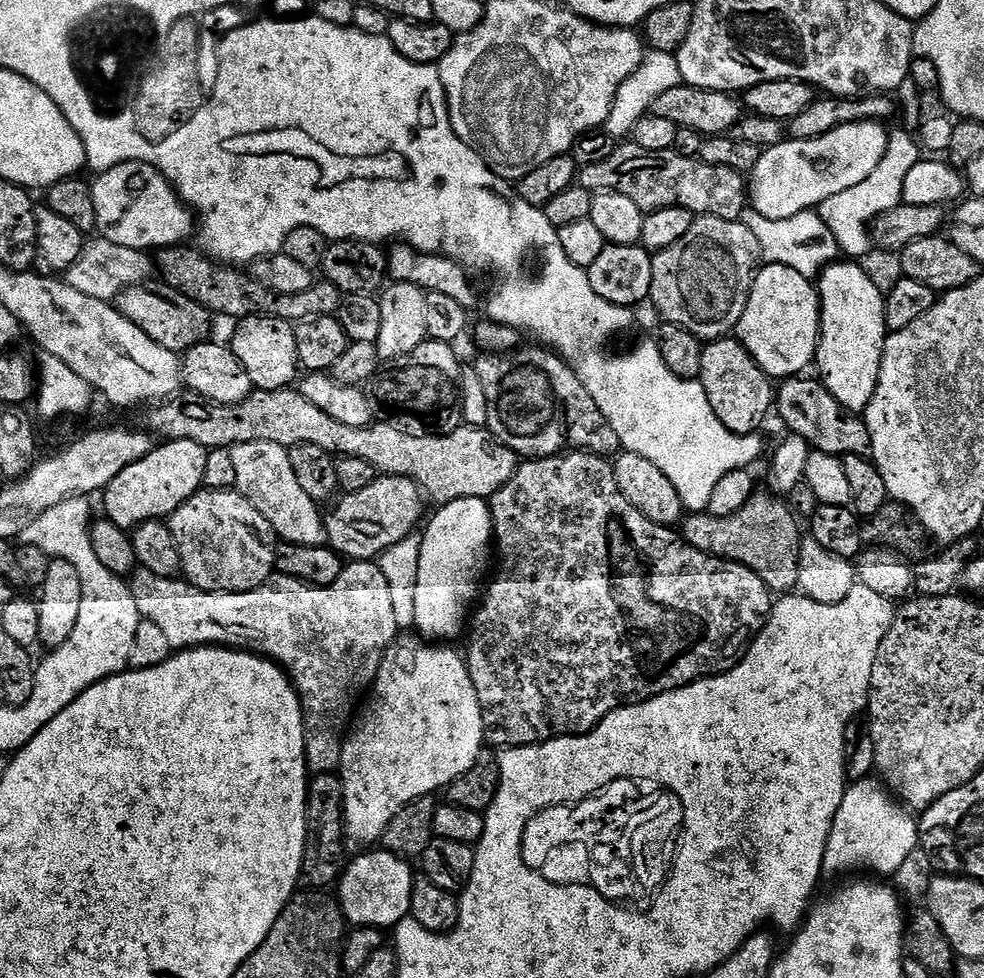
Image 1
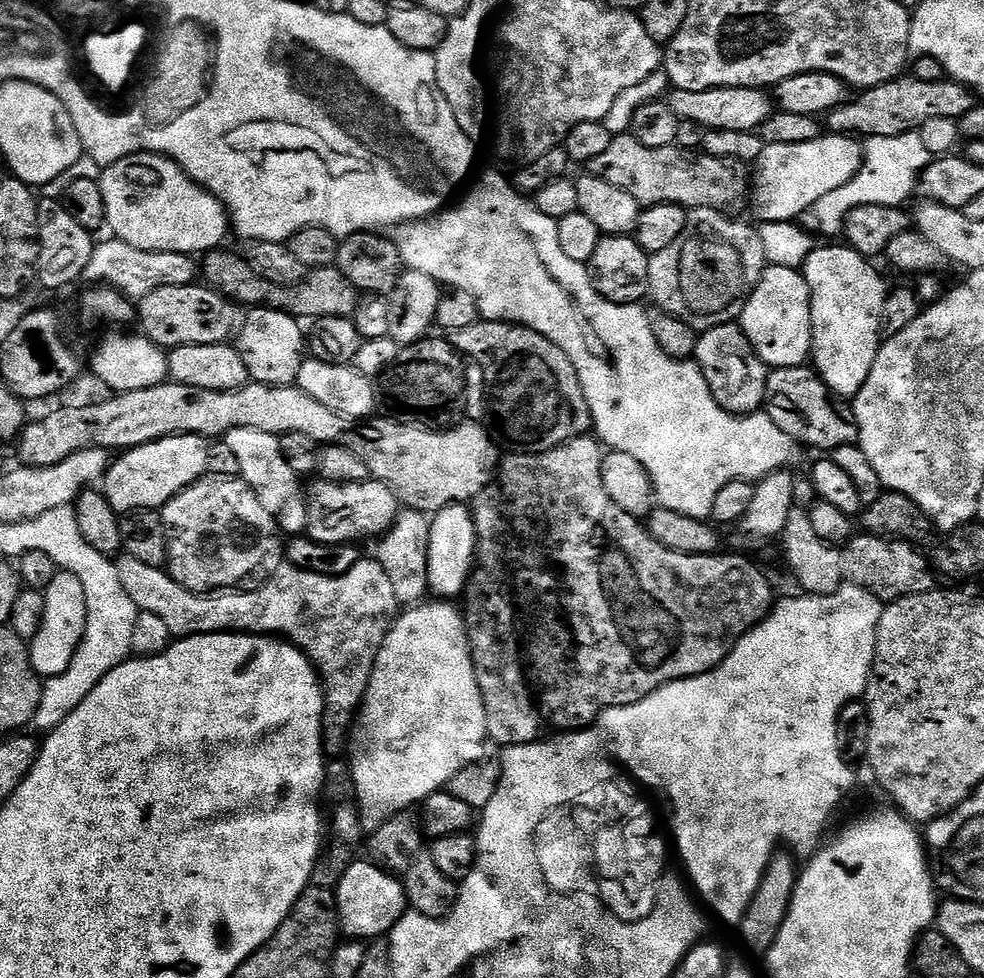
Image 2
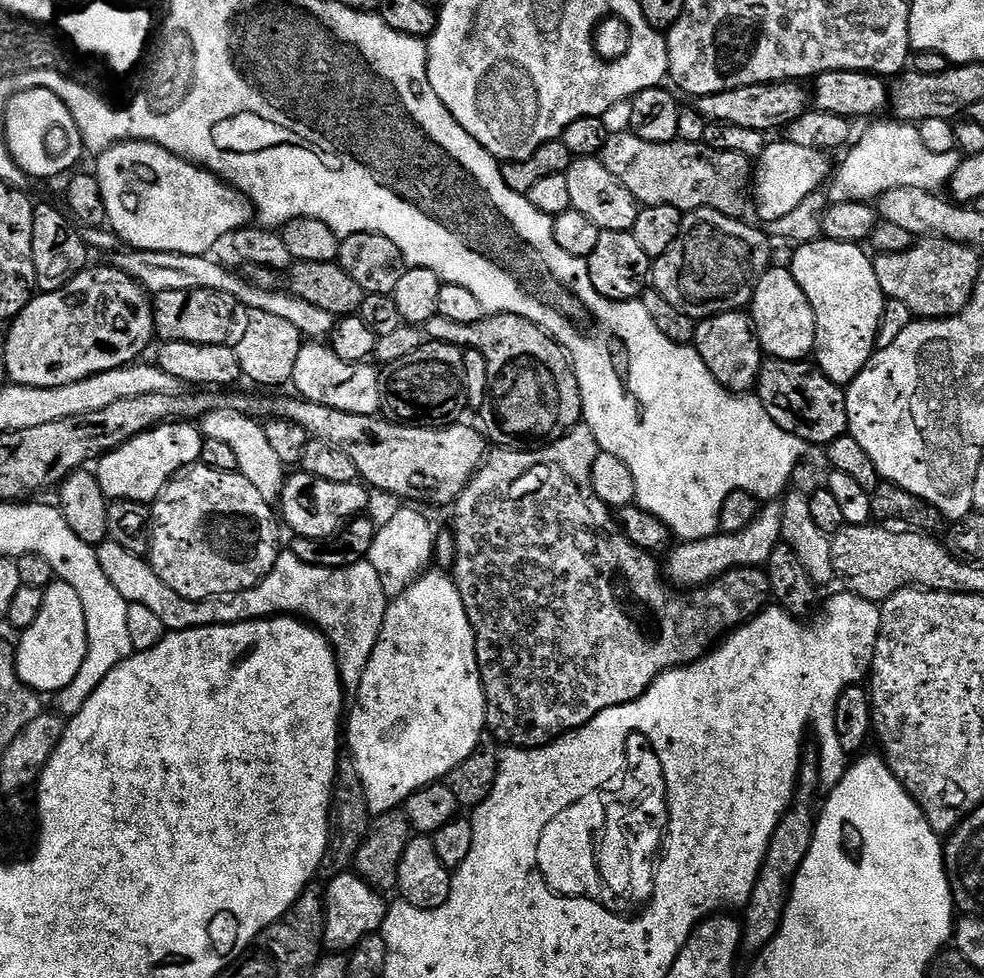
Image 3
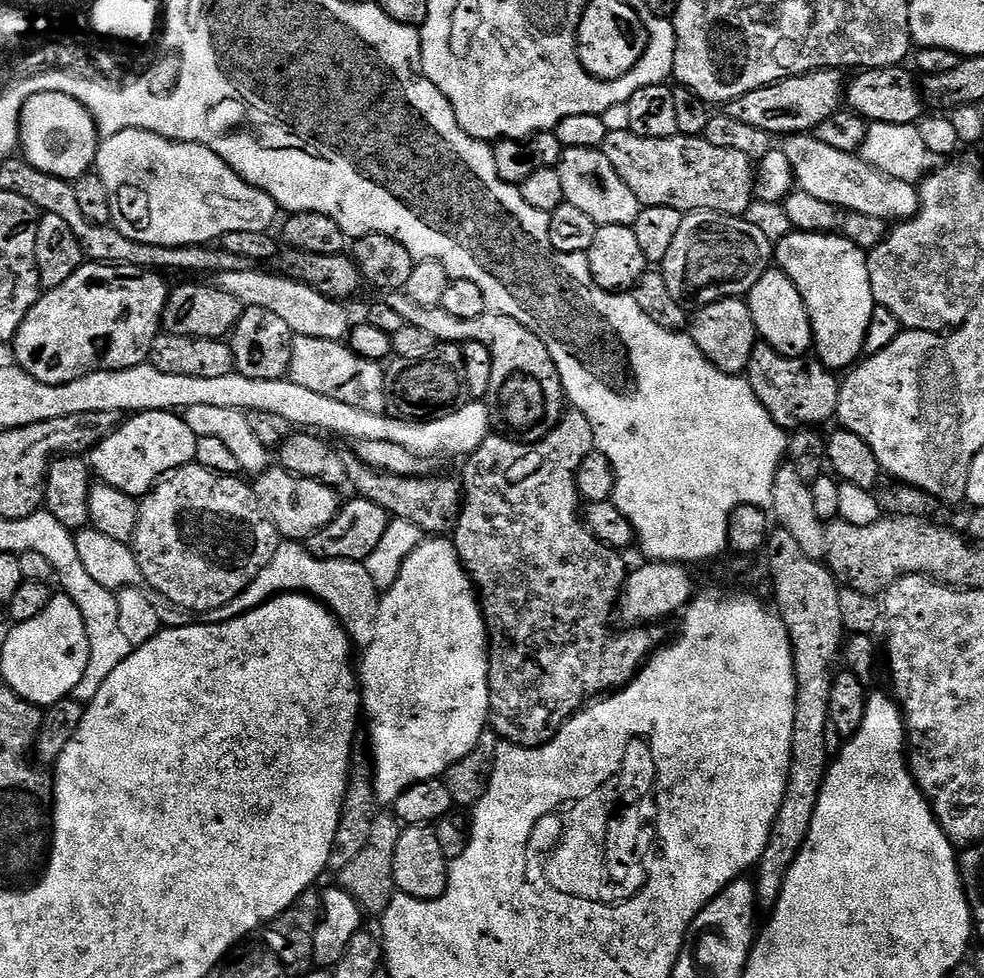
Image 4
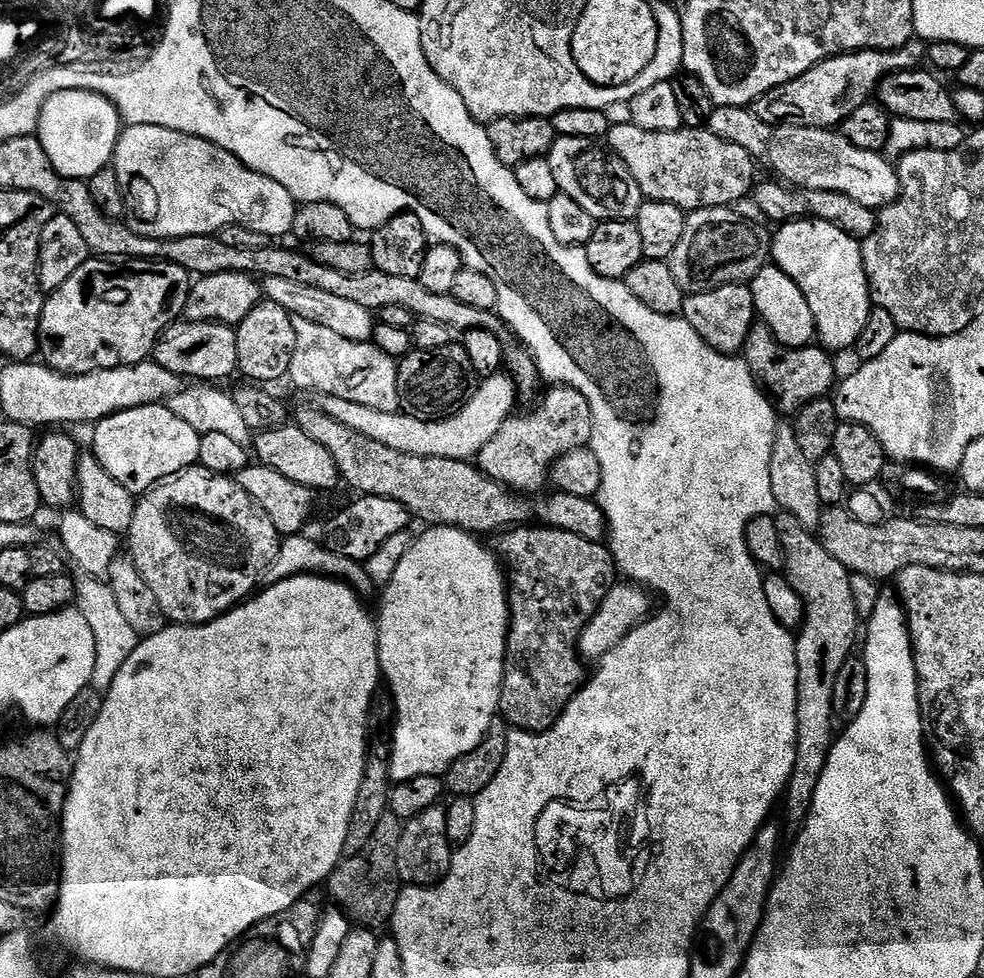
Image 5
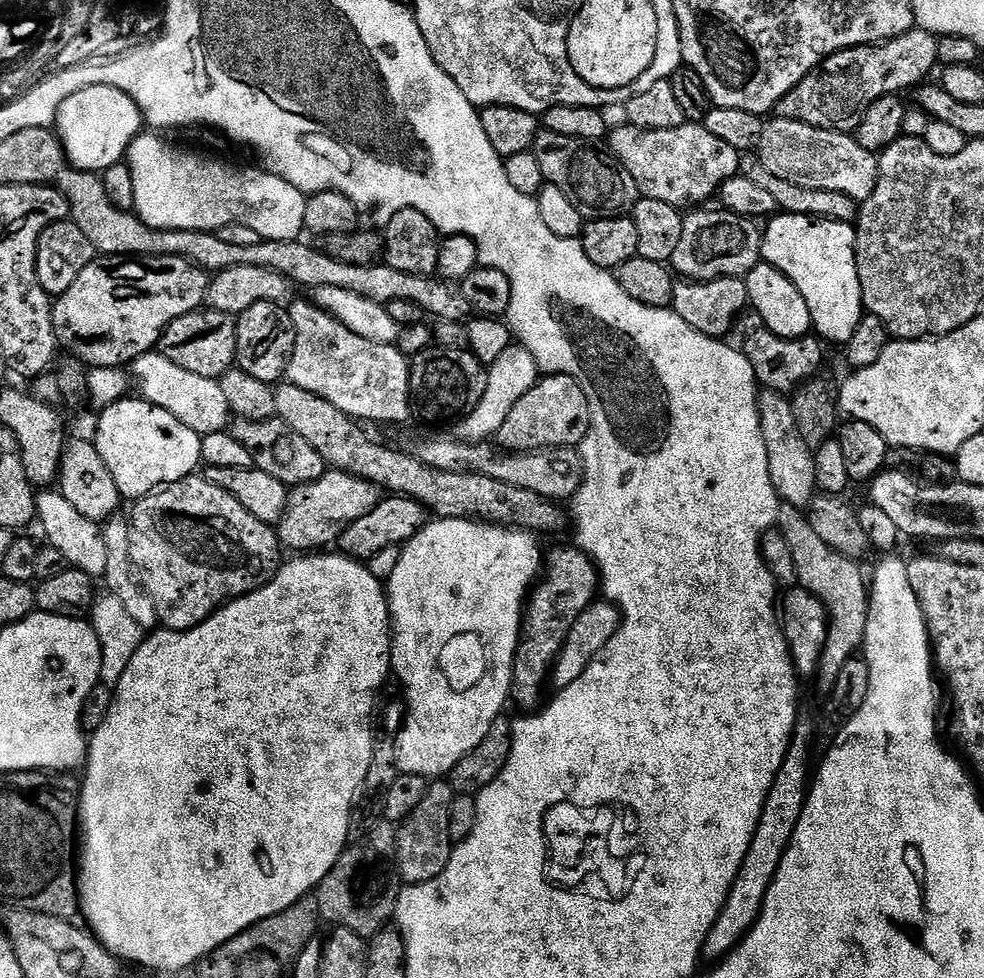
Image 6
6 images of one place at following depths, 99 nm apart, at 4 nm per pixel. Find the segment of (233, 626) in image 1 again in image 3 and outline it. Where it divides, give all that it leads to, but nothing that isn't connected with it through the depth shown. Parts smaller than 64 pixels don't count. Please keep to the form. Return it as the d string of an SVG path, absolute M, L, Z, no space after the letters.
M107 539L96 548L96 553L102 572L110 578L110 586L116 587L118 594L122 594L129 604L147 606L152 613L158 614L165 629L173 632L209 628L215 624L241 624L244 620L262 620L285 614L303 618L332 644L340 682L348 694L360 689L362 674L366 674L370 654L374 654L374 646L380 640L382 622L390 603L386 590L382 590L378 570L367 562L349 568L319 568L302 562L291 550L284 550L274 562L270 574L250 590L209 600L187 600L182 594L174 594L174 590L154 574L145 557L130 554L130 550L118 546L118 542Z

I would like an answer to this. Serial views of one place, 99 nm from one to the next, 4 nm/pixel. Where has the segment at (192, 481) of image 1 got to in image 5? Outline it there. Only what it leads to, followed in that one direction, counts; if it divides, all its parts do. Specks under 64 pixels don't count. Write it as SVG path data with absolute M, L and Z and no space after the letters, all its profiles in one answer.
M163 403L147 404L141 408L131 408L125 412L115 412L95 425L96 433L92 436L91 455L98 458L102 470L114 478L114 482L126 486L133 494L143 494L155 488L164 480L177 476L179 472L193 467L198 461L198 446L201 433L194 430L178 414L174 414Z

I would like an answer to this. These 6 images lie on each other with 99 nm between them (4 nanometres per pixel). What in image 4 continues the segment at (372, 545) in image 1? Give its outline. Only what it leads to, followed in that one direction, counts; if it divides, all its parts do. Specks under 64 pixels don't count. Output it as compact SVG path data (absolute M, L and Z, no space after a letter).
M273 466L267 472L261 472L255 477L254 487L256 497L262 502L284 540L303 541L314 535L325 528L340 513L342 507L341 493L337 489L317 480L295 476L282 466Z

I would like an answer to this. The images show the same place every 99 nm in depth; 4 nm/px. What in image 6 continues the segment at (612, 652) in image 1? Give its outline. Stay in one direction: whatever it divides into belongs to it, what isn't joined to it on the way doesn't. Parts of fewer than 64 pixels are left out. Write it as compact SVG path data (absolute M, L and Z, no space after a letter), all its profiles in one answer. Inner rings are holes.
M548 374L518 398L514 410L510 410L506 422L496 431L494 440L503 451L513 454L538 452L541 448L571 448L580 445L591 425L590 402L582 386L569 376ZM575 546L556 548L547 553L542 564L542 575L531 589L524 609L524 619L520 626L520 645L516 651L516 661L512 671L511 699L516 700L520 710L536 710L541 707L540 691L550 676L550 669L556 663L570 626L590 605L594 603L600 588L600 573L597 572L592 557Z

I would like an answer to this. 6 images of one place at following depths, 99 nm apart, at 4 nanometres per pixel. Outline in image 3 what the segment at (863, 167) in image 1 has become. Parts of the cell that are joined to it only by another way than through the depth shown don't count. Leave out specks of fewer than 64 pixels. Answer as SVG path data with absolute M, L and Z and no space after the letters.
M769 143L754 164L754 212L756 208L764 222L786 217L811 192L817 191L824 179L823 184L829 179L828 160L825 153L805 150L802 146Z

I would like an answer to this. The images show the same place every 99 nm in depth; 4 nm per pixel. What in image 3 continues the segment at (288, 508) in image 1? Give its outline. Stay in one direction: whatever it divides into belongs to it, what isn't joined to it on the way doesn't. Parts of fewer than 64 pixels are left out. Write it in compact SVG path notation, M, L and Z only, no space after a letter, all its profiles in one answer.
M223 407L208 412L199 421L198 427L205 440L226 442L226 446L230 446L231 452L238 458L238 471L250 478L262 498L269 502L279 501L286 479L286 465L278 462L278 453L270 447L264 424L259 419L235 412L233 408Z

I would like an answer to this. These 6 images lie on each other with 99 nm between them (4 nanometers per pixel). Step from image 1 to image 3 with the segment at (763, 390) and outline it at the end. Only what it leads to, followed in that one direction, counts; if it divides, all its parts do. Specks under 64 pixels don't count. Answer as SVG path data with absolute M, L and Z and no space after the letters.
M747 311L727 312L699 321L694 341L696 353L704 359L710 374L733 394L748 394L757 387L760 379L762 349L756 339L756 329Z

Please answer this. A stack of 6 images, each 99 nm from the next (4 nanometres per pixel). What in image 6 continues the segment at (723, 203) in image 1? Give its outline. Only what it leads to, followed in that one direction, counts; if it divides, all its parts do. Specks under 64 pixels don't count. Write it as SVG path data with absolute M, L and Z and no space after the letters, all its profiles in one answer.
M685 122L674 130L642 130L633 124L611 129L610 151L634 178L634 186L645 200L666 202L681 210L704 206L728 180L741 175L741 153L714 138L700 122Z

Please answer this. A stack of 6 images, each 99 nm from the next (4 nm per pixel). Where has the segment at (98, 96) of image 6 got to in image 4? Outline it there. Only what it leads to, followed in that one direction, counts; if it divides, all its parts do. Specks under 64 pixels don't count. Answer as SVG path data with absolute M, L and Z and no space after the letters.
M39 92L30 97L20 111L20 136L23 155L35 168L63 180L77 181L89 175L102 143L98 121L85 104L61 92Z

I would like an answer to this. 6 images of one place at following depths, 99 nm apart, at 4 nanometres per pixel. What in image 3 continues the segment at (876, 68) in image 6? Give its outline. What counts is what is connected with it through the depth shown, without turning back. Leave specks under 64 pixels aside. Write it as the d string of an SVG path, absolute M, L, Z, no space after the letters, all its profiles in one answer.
M796 82L742 86L734 90L699 97L694 107L711 123L726 122L730 126L746 126L746 130L758 130L771 134L775 128L788 129L790 122L798 122L798 118L802 118L802 114L809 111L809 93L805 89L803 92L800 88L803 87Z

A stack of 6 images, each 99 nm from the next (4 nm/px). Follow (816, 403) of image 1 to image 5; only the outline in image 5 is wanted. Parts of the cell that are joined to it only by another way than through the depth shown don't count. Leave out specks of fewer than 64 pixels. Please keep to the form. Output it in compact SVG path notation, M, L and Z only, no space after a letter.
M762 322L752 325L742 356L748 361L752 377L764 389L768 399L780 414L795 414L810 402L825 399L838 384L836 368L832 365L833 357L823 347L788 348L784 344L779 344L770 326Z

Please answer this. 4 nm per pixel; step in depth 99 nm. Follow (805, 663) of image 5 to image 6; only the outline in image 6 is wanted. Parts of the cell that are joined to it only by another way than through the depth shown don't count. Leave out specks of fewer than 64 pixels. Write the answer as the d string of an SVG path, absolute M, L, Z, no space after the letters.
M781 503L778 530L784 535L786 542L790 542L790 554L794 554L799 587L821 600L828 615L826 646L822 650L820 665L814 677L814 683L824 694L828 694L831 693L834 682L838 682L842 665L850 662L850 658L864 647L870 584L866 579L866 572L864 576L863 570L856 565L859 563L853 557L838 554L833 548L826 546L822 538L818 538L814 526L810 526L807 515L801 509Z

